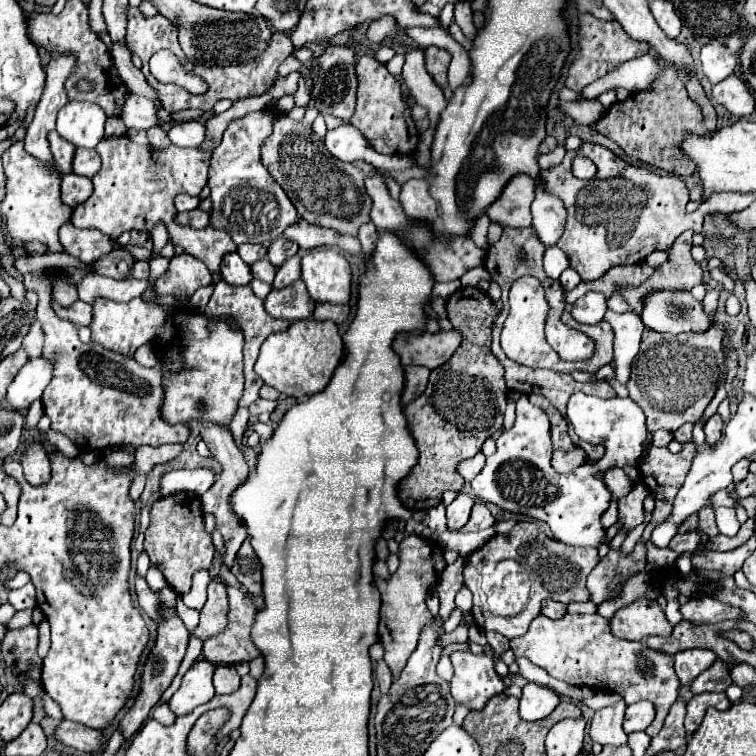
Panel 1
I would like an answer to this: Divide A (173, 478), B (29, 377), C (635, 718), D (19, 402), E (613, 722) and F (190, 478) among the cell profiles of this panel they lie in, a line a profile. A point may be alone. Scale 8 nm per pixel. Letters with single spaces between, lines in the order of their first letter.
A F
B D
C
E

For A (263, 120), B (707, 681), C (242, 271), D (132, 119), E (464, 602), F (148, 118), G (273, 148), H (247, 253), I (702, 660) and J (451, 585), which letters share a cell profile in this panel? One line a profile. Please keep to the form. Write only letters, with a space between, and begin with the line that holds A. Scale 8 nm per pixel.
A
B
C
D F
E
G
H
I
J

